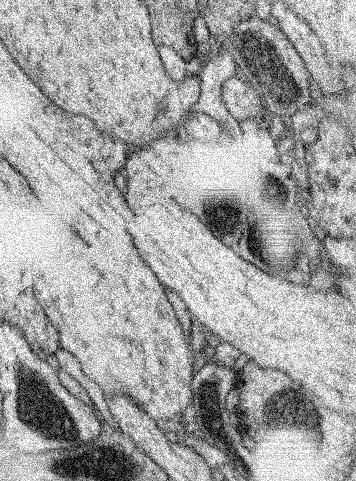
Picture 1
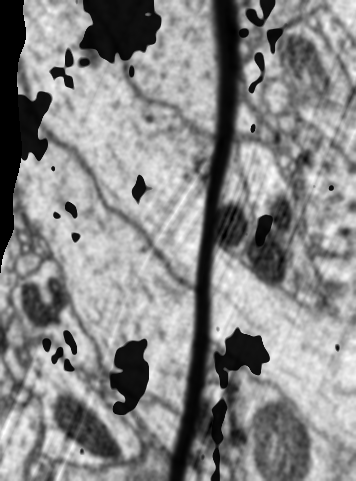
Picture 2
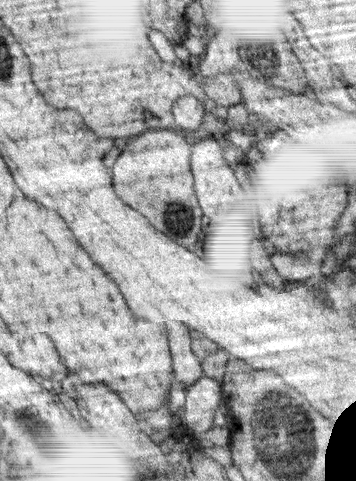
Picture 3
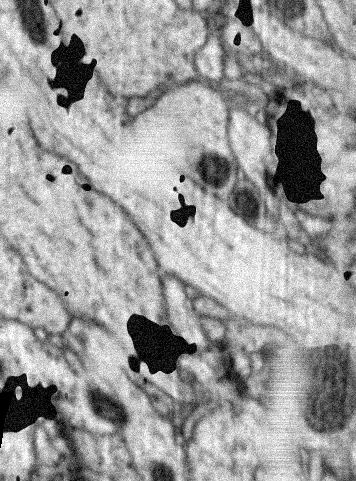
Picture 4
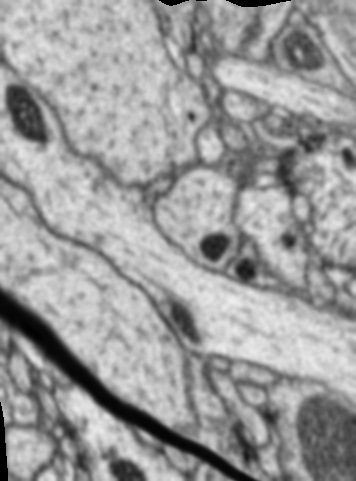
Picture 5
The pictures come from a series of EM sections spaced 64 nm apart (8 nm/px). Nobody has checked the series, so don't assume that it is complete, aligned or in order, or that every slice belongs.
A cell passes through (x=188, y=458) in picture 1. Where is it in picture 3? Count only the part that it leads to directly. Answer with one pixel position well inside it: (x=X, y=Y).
(x=102, y=408)

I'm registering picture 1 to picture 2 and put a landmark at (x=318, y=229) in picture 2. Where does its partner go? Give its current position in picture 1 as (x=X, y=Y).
(x=319, y=217)

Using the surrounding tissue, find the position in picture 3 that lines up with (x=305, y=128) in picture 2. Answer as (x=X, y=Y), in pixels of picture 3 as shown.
(x=261, y=121)

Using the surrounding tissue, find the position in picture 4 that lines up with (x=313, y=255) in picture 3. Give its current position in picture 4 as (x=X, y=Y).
(x=337, y=206)

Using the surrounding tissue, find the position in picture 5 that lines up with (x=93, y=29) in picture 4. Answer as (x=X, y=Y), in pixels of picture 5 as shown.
(x=100, y=109)

